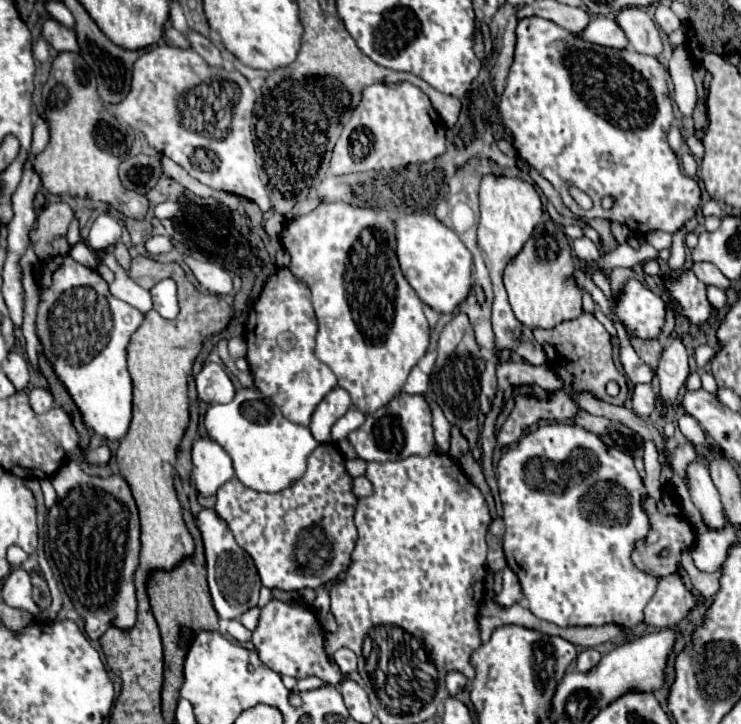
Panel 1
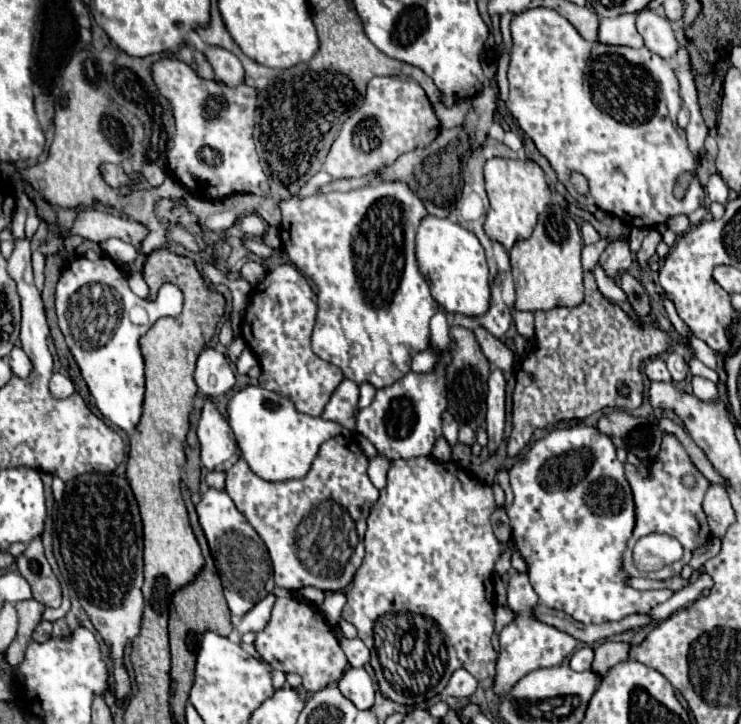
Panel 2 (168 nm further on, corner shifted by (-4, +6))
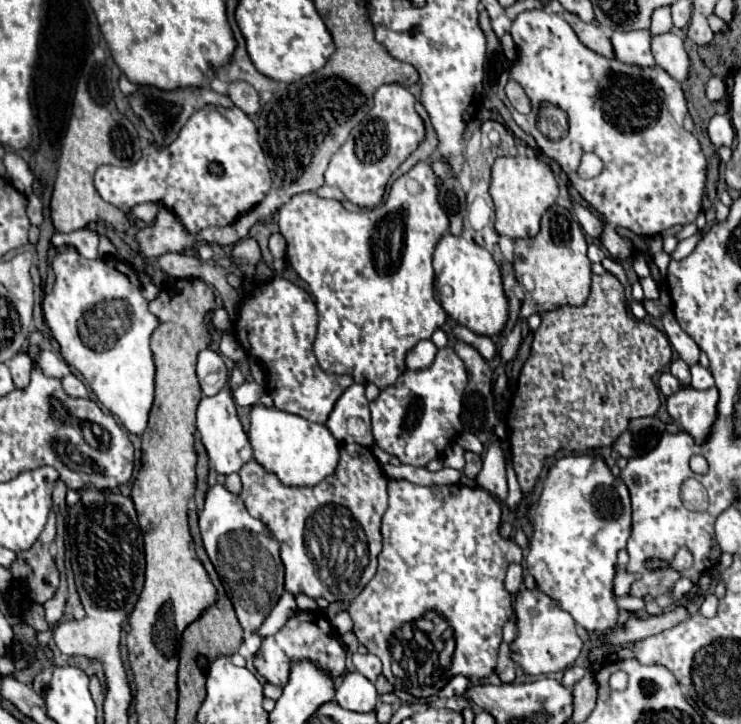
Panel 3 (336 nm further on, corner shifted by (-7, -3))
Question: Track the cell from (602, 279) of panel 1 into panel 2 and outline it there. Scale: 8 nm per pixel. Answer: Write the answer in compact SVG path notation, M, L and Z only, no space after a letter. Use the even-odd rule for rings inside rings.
M652 358L646 366L644 366L644 372L650 380L662 380L662 382L668 382L670 380L670 372L666 370L666 364L664 360L660 358Z

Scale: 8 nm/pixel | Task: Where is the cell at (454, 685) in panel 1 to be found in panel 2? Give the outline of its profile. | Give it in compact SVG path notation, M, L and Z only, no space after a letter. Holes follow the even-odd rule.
M456 670L446 686L446 694L456 696L456 698L468 698L474 694L478 682L472 674L468 674L466 670Z

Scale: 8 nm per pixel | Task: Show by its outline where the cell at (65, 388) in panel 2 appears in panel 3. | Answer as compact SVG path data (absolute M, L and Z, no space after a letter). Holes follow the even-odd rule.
M71 373L71 375L63 377L61 383L63 383L63 389L67 391L67 395L71 395L71 397L87 397L87 387L77 375Z

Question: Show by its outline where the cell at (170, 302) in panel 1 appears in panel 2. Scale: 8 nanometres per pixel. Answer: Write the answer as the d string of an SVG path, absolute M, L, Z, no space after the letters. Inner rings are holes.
M88 258L72 260L56 284L56 314L58 326L66 344L80 368L84 382L96 408L106 420L122 428L126 434L134 432L144 398L144 360L138 340L162 316L178 316L182 312L182 292L168 282L158 290L154 302L138 298L126 282L126 274L110 258L90 262Z

